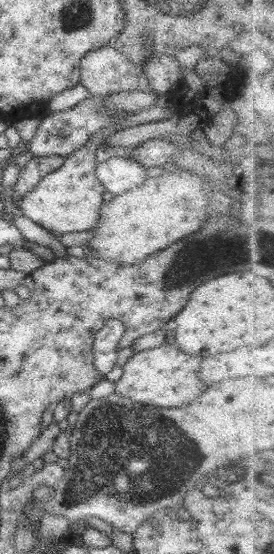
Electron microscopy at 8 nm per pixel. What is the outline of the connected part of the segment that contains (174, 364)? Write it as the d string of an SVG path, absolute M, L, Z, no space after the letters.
M166 344L135 352L134 357L123 365L123 375L115 382L115 392L157 408L178 408L190 404L204 390L208 390L208 386L198 378L200 362L200 356L188 356L178 348L170 348Z

